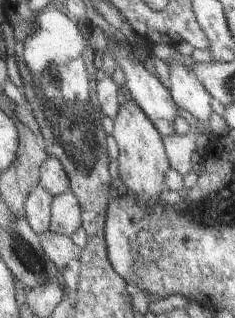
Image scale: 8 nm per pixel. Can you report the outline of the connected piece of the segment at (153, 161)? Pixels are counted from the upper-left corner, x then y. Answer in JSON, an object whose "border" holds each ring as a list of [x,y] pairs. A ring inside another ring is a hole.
{"border":[[[122,100],[114,117],[113,137],[118,145],[119,178],[129,193],[135,195],[143,208],[151,208],[164,190],[164,181],[170,163],[164,148],[162,135],[144,111],[134,102]]]}

